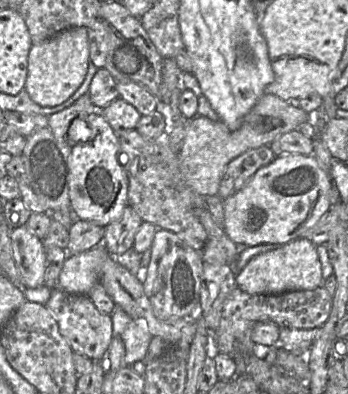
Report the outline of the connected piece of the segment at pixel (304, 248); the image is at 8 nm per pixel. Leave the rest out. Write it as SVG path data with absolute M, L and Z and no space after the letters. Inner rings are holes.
M306 238L295 239L272 251L254 256L236 275L237 288L254 295L313 290L322 284L322 268L316 245Z

